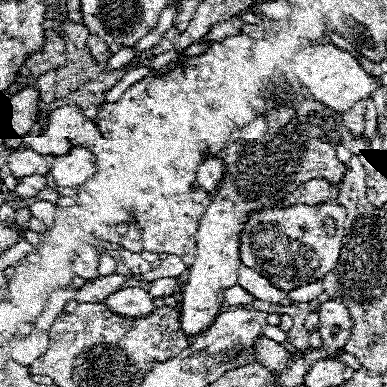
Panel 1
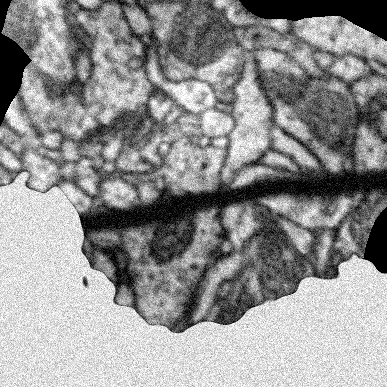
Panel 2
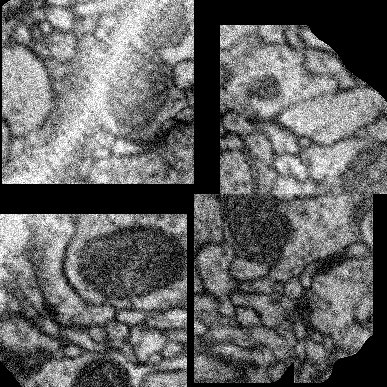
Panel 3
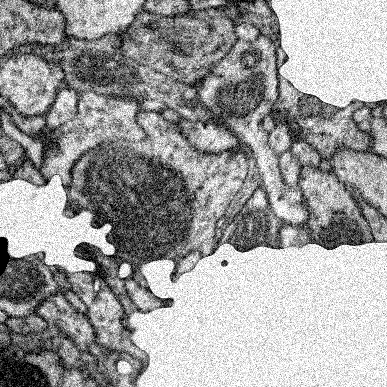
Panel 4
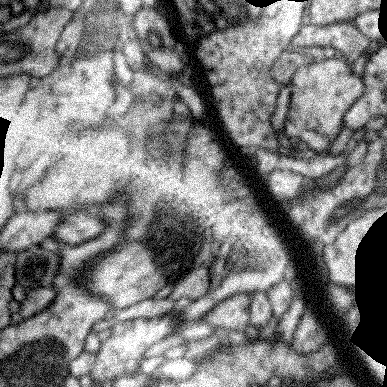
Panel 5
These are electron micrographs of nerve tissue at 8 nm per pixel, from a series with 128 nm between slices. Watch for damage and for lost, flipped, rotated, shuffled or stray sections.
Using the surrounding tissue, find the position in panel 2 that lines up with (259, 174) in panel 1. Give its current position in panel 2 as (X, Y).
(273, 242)

